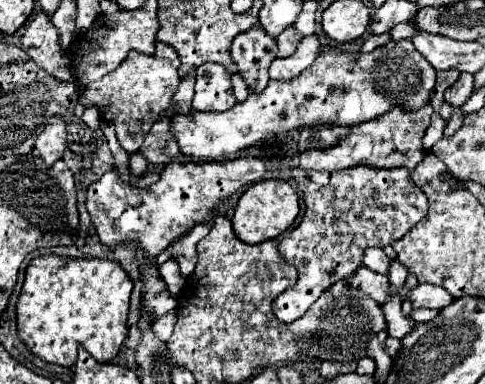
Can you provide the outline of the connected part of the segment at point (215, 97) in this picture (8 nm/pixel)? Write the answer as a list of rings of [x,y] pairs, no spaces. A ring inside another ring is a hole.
[[[206,63],[196,69],[196,111],[226,111],[236,105],[230,73],[218,63]]]

